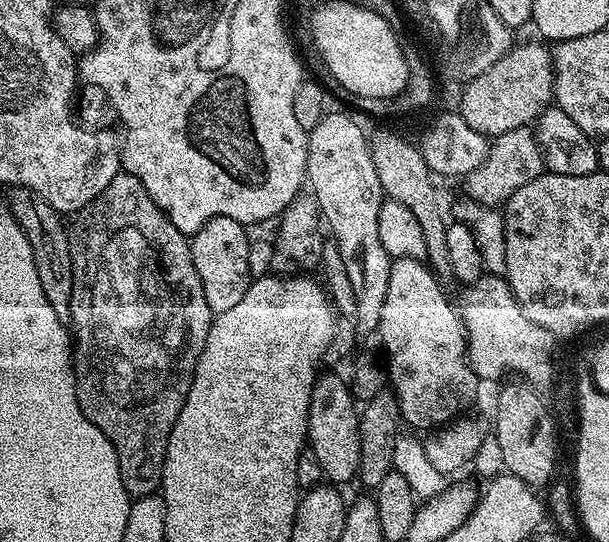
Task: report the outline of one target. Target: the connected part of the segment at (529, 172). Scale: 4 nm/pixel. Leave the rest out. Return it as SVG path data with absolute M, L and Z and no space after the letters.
M532 127L507 130L507 134L492 137L487 158L474 172L464 177L464 195L470 200L478 200L480 204L490 206L504 205L519 186L527 186L535 178L539 178L546 171L545 154L538 144Z

